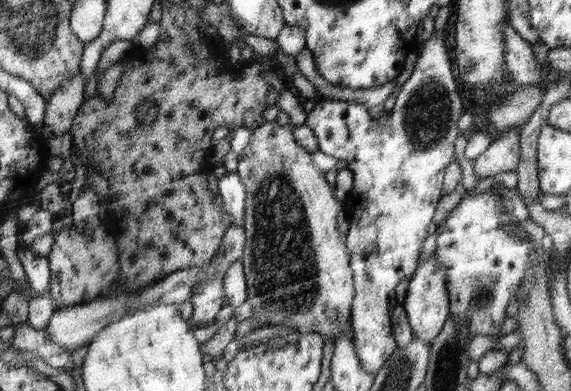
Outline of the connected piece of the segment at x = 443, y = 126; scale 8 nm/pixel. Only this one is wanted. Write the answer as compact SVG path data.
M435 32L427 37L426 42L420 44L418 48L420 56L416 60L414 70L408 77L408 80L402 84L402 88L394 94L396 98L395 105L391 112L388 114L386 125L378 126L378 122L372 120L370 114L367 112L367 106L358 104L357 102L350 100L334 100L328 98L319 99L316 102L314 108L308 113L305 124L308 128L314 131L314 135L318 140L319 150L328 156L334 156L338 160L345 160L347 162L348 170L351 170L353 174L353 185L349 192L348 198L343 201L344 210L349 213L350 228L346 232L346 246L348 248L348 254L350 254L350 268L352 268L352 274L354 276L354 299L352 299L352 308L350 311L350 320L352 320L352 334L351 338L355 344L355 352L360 360L360 367L370 375L376 374L382 369L382 366L386 364L388 358L398 349L398 346L392 334L392 324L390 324L390 290L394 290L402 280L406 278L410 279L410 274L414 274L416 266L418 266L418 258L420 258L420 250L422 250L422 244L424 240L428 238L428 226L432 224L432 216L436 212L436 206L438 206L438 200L440 200L440 188L442 188L442 179L444 179L444 169L446 165L452 162L452 154L454 154L454 140L456 140L456 134L458 134L458 128L456 128L456 121L462 116L462 98L458 96L458 88L456 88L456 80L452 76L452 70L450 70L450 58L448 58L448 52L446 52L446 46L444 46L444 36L436 36Z

